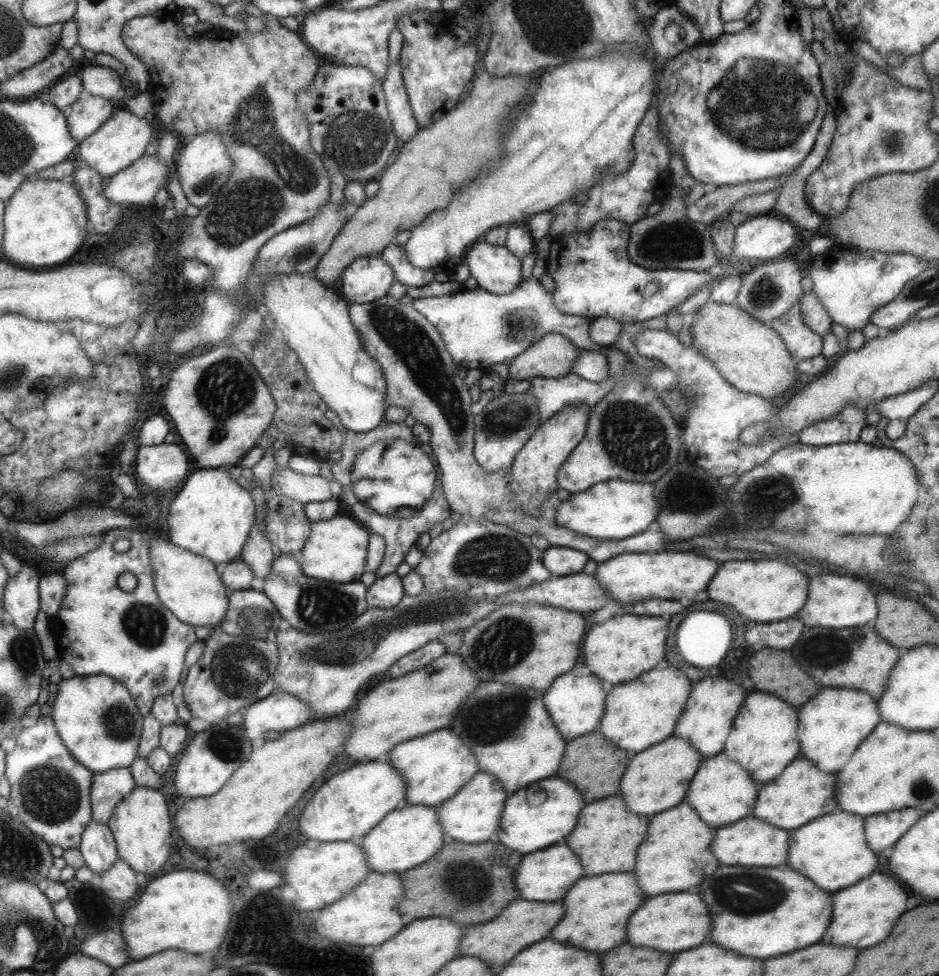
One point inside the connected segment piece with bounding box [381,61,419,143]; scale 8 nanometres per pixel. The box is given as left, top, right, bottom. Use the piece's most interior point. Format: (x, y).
(404, 126)

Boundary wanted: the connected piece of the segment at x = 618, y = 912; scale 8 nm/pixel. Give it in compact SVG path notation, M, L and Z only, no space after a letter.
M635 872L623 874L599 874L599 876L583 876L563 898L565 916L551 930L551 936L559 942L569 942L571 946L579 946L591 952L605 952L619 946L625 940L627 918L639 906L641 892L635 884Z

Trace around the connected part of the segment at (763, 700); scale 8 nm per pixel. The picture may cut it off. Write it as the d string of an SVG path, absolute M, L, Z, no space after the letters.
M751 692L733 719L731 730L724 742L723 754L742 766L757 782L768 783L783 772L799 756L797 742L797 710L787 706L782 698L767 692Z

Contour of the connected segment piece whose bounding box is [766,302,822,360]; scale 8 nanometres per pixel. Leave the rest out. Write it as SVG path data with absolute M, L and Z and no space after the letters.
M800 302L786 310L785 314L767 322L766 325L779 335L787 352L795 360L821 355L822 336L803 324Z

